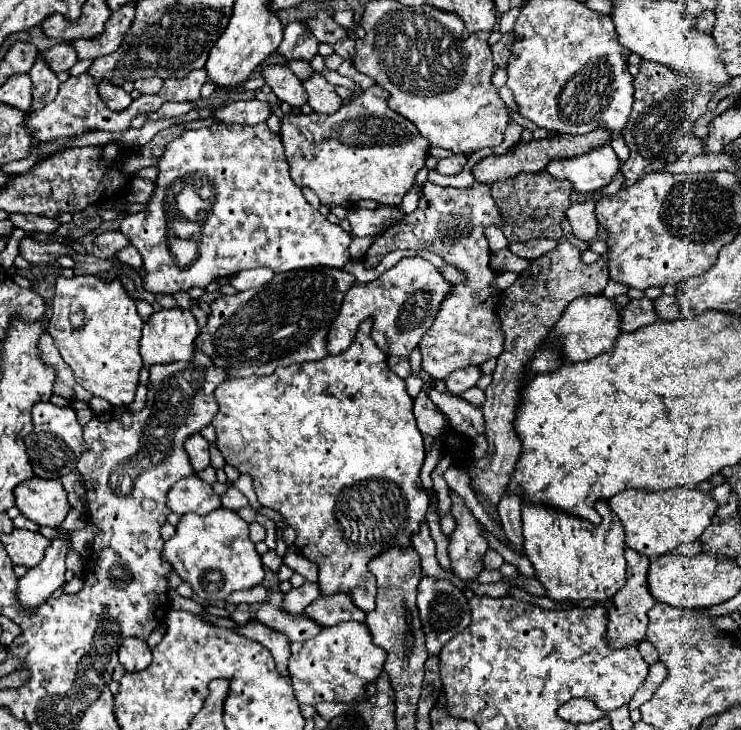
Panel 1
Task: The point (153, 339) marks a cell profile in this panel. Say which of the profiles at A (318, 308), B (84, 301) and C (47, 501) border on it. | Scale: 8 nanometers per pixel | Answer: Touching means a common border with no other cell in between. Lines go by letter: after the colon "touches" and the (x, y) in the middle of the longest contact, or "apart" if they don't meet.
A: touches (194, 340)
B: touches (139, 344)
C: apart

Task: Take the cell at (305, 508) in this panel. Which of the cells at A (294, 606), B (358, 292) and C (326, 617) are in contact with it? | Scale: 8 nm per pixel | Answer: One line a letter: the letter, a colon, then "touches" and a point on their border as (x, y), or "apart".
A: touches (319, 588)
B: touches (371, 336)
C: touches (349, 596)

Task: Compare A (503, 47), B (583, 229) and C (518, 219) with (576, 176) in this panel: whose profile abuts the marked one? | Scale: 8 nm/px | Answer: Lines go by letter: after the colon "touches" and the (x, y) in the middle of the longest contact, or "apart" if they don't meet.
A: apart
B: touches (604, 186)
C: touches (560, 178)

